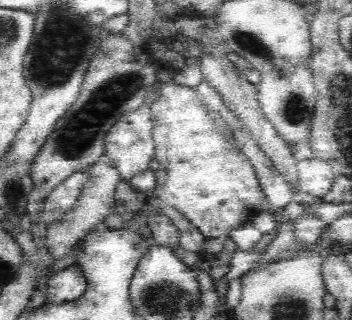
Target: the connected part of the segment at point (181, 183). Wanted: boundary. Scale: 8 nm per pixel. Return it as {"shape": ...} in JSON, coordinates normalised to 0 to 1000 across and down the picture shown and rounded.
{"shape":[[[472,234],[446,278],[446,303],[426,328],[426,344],[435,369],[438,491],[469,525],[474,550],[466,584],[455,594],[435,591],[420,613],[446,616],[497,647],[563,709],[588,750],[648,734],[679,697],[707,697],[724,672],[776,656],[739,584],[719,516],[690,478],[668,472],[656,438],[616,400],[599,344],[582,328],[557,275],[503,266]]]}

